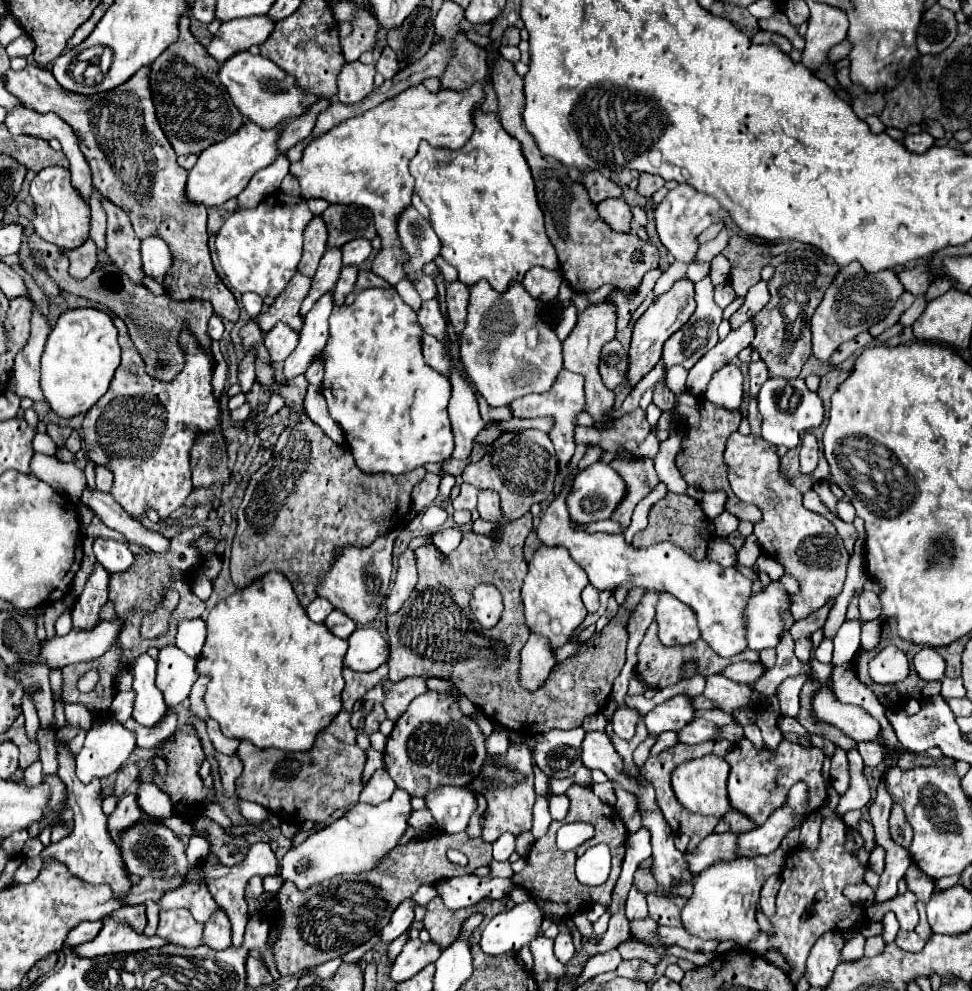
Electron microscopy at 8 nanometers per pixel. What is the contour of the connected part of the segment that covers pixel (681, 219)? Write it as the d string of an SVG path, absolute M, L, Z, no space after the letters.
M678 185L676 189L672 189L664 201L660 205L656 205L656 231L660 235L660 241L664 243L664 247L668 249L670 255L674 255L676 261L682 261L682 263L688 263L688 273L686 277L688 279L694 279L694 283L698 283L704 275L706 275L706 265L700 265L700 263L692 263L694 261L694 255L698 251L698 235L710 227L712 223L718 223L722 221L720 217L720 205L716 203L716 199L712 199L710 195L706 193L700 193L696 191L694 187L690 185Z

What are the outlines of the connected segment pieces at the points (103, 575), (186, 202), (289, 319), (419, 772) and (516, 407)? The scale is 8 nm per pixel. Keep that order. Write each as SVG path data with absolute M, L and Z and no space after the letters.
M96 561L82 595L76 599L72 607L72 623L76 631L96 627L96 623L100 621L100 609L108 601L108 587L110 587L110 573L102 567L102 563Z
M26 65L22 71L8 69L4 77L8 91L20 97L24 107L40 113L52 111L78 133L80 149L92 169L94 187L130 215L138 239L156 235L172 247L172 253L176 255L176 271L164 279L166 293L178 301L192 297L210 301L216 315L236 323L240 317L238 303L214 271L210 259L206 207L188 199L188 171L178 165L176 153L158 125L156 109L150 97L148 67L140 69L120 87L96 95L66 91L54 79L52 71L40 65Z
M296 273L288 287L280 293L280 297L270 305L270 309L258 317L258 325L262 331L270 331L278 321L288 323L296 331L302 329L304 317L300 315L300 305L308 295L312 285L312 277L304 273Z
M428 691L424 695L418 695L406 709L406 713L396 721L386 749L384 749L384 765L388 775L394 779L394 783L400 789L406 789L412 797L424 797L432 793L434 789L442 785L460 785L468 787L482 771L486 761L486 749L484 749L484 733L478 727L478 723L472 717L466 717L458 709L456 695L452 693L436 693Z
M562 369L552 385L550 391L546 393L532 393L524 399L516 399L516 403L510 405L514 417L554 417L556 419L556 425L554 429L550 431L550 439L556 447L556 457L558 457L558 465L560 465L560 471L566 475L568 469L568 461L572 459L574 455L574 427L576 427L576 415L580 411L584 411L584 379L576 373L570 373L566 369Z

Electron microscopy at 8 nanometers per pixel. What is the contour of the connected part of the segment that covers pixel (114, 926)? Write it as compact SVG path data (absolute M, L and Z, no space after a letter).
M106 917L104 927L96 935L96 939L74 947L74 955L92 959L92 957L114 955L114 953L138 953L152 947L162 947L166 943L168 943L166 939L160 939L156 935L150 939L146 935L138 935L130 925Z

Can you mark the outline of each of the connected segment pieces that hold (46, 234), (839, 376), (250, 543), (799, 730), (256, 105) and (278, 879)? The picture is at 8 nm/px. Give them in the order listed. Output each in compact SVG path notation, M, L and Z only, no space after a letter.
M48 167L40 171L30 183L30 195L34 199L34 227L36 235L58 247L76 249L88 237L90 207L80 199L78 191L70 183L70 171L64 167Z
M834 367L830 373L826 373L820 381L820 387L818 387L818 395L824 399L824 407L826 407L826 413L830 409L830 397L834 395L834 391L840 387L840 383L850 375L850 371L844 371L844 369L838 369Z
M260 345L256 347L256 352L256 379L262 383L264 391L276 393L284 399L284 405L290 409L290 423L286 431L278 437L272 459L262 465L248 483L244 503L238 509L238 531L232 543L230 571L238 589L248 587L252 581L256 581L256 577L262 577L268 571L278 571L290 579L294 593L300 599L300 605L308 607L308 603L318 597L316 589L322 583L324 575L332 569L336 551L344 547L368 547L380 535L390 533L396 527L396 521L392 521L392 517L396 517L398 513L398 503L410 501L412 507L412 489L424 479L426 469L420 467L412 473L404 473L398 477L388 473L370 475L360 471L350 449L342 449L338 443L332 443L332 439L326 437L326 433L308 417L304 409L304 397L308 389L306 377L298 375L294 379L278 383L267 349Z
M782 717L780 719L780 723L778 723L778 729L782 731L782 733L786 733L786 731L794 731L796 735L798 735L798 739L800 739L800 745L810 745L810 741L808 741L808 731L800 725L800 723L796 723L796 719L794 717Z
M248 51L228 57L220 65L218 79L230 93L230 99L236 105L236 109L246 119L252 119L254 123L258 123L262 129L272 129L284 119L302 115L304 109L308 105L316 103L316 99L318 99L318 97L312 97L312 95L306 95L304 91L300 91L294 85L294 79L290 75L286 75L276 63L272 63L270 59L264 59L262 55L252 55Z
M269 875L263 878L263 887L266 893L275 895L283 884L283 878L280 875Z

